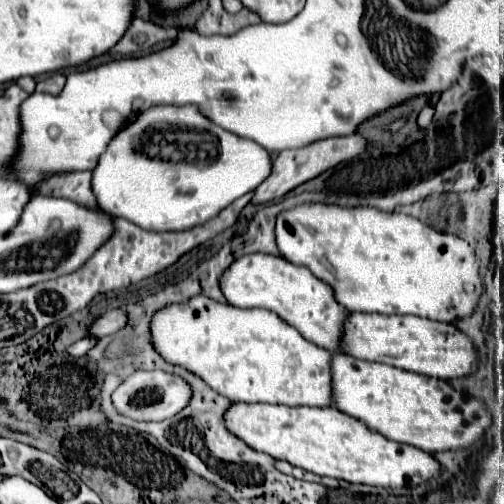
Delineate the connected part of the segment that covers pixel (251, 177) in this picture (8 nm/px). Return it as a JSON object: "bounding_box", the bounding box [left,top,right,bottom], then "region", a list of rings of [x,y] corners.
{"bounding_box":[91,107,271,231],"region":[[[149,107],[111,139],[91,171],[91,189],[103,211],[123,217],[137,227],[147,231],[187,231],[199,223],[207,223],[235,199],[257,189],[271,173],[271,165],[269,153],[263,147],[251,139],[223,131],[199,107]]]}

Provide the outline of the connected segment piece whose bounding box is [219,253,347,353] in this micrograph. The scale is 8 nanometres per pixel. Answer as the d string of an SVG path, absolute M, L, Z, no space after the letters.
M251 253L233 261L231 267L221 277L221 291L227 303L235 307L263 307L277 313L283 321L293 325L305 339L325 347L331 353L341 351L343 321L347 319L347 309L343 309L327 283L319 281L303 265L293 265L283 257L267 253Z

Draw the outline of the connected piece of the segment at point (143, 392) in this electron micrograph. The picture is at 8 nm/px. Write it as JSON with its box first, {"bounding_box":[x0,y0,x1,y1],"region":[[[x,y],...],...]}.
{"bounding_box":[111,371,191,421],"region":[[[135,371],[113,391],[111,399],[117,413],[133,421],[163,421],[177,415],[181,409],[189,405],[191,389],[177,375],[169,375],[163,371]]]}

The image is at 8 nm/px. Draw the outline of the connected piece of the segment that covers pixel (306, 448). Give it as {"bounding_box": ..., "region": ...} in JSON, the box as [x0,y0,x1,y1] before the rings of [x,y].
{"bounding_box":[225,403,441,487],"region":[[[231,403],[225,411],[225,427],[251,449],[283,459],[315,475],[365,483],[375,487],[413,487],[435,477],[441,465],[425,451],[385,439],[361,421],[333,407],[287,407],[269,403]]]}

